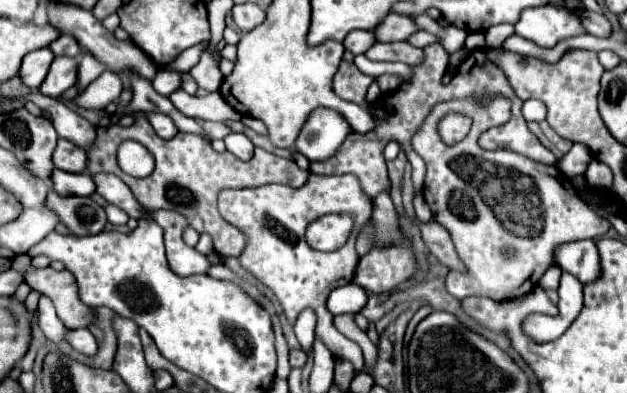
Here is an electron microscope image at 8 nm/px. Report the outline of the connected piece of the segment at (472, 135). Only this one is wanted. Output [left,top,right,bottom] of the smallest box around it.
[412,96,610,300]

